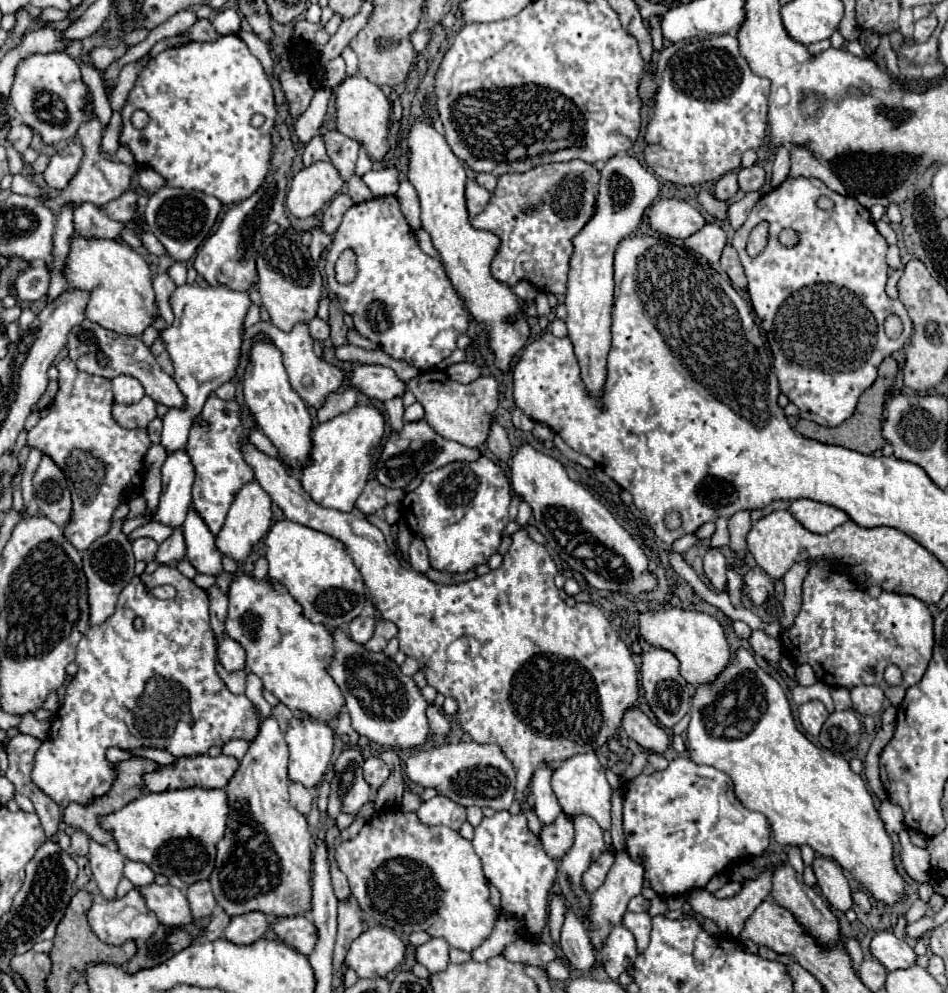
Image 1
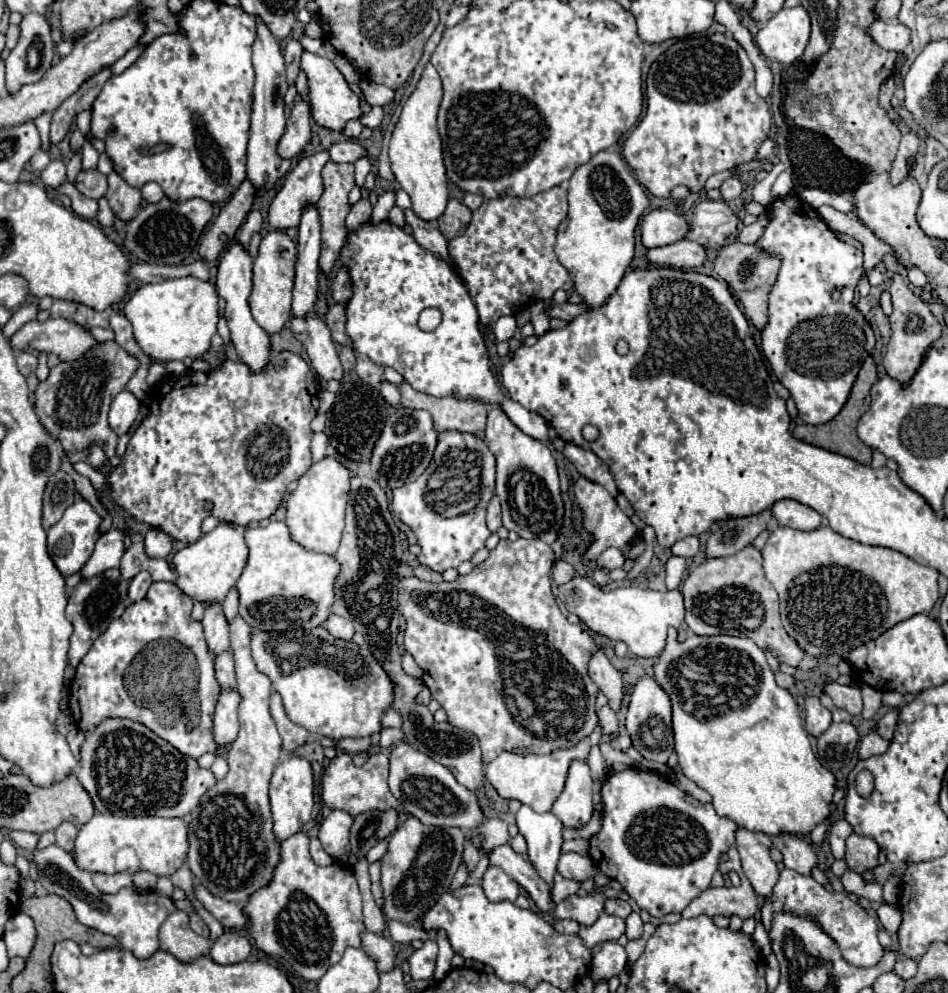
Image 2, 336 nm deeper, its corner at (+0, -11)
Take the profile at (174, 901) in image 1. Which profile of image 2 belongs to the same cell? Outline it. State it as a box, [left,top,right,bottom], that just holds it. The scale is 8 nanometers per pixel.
[160,910,212,962]

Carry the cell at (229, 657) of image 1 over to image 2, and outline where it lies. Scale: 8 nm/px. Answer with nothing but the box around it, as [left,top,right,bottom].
[214,690,240,756]

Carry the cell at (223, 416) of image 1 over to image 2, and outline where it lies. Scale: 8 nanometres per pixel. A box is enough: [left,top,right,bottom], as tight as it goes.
[108,352,316,544]

